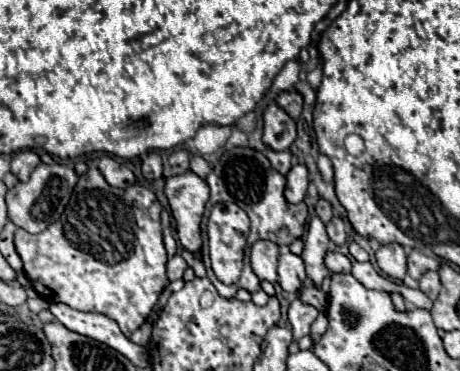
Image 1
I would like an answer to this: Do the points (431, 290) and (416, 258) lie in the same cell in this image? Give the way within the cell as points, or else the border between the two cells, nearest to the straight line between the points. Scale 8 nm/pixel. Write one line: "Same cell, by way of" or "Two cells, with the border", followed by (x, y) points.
Two cells, with the border (418, 280), (421, 279), (421, 277), (425, 273), (427, 273), (427, 271), (438, 272)

